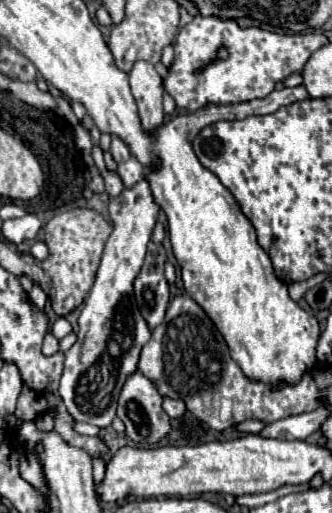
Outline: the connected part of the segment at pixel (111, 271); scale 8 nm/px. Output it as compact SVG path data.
M146 177L110 201L110 219L114 231L106 241L96 281L78 317L78 341L72 349L66 351L64 373L60 379L60 397L76 421L84 421L100 429L114 421L120 391L128 375L136 371L140 349L150 339L150 329L140 315L132 295L132 283L142 269L146 245L150 241L158 213L160 207L152 197Z

